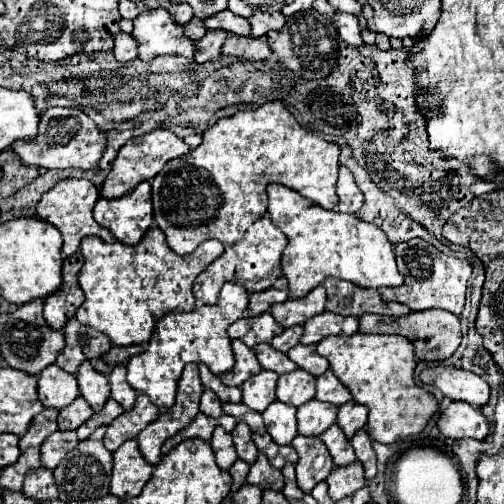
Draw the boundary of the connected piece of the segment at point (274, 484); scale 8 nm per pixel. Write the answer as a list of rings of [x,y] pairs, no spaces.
[[[260,453],[258,459],[256,459],[256,463],[250,467],[250,473],[248,473],[246,481],[248,481],[250,485],[260,487],[262,491],[266,491],[266,489],[282,491],[284,475],[282,475],[278,469],[274,469],[274,467],[270,465],[270,461],[268,461],[266,455]]]

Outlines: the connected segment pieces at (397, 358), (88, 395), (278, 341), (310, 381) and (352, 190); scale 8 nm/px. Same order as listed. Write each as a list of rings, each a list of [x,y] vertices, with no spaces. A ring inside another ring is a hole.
[[[336,335],[318,343],[318,353],[328,359],[334,375],[348,387],[354,401],[370,409],[366,431],[378,443],[392,445],[398,439],[420,433],[438,411],[438,401],[414,383],[414,347],[402,335]]]
[[[84,361],[76,373],[80,395],[88,401],[88,405],[94,409],[94,413],[100,413],[104,403],[110,397],[110,385],[108,379],[98,373],[88,361]]]
[[[294,325],[290,329],[284,329],[282,335],[276,335],[270,345],[282,353],[288,353],[294,345],[300,343],[300,337],[302,337],[302,325]]]
[[[296,369],[294,373],[280,375],[280,379],[278,379],[276,397],[282,403],[300,407],[300,405],[308,403],[310,399],[314,399],[314,393],[316,393],[316,377],[310,375],[308,371]]]
[[[340,167],[340,177],[338,177],[338,183],[336,183],[336,193],[340,197],[338,211],[352,213],[352,215],[360,211],[360,207],[364,203],[364,195],[358,189],[358,185],[354,183],[354,177],[352,177],[352,173],[346,167]]]

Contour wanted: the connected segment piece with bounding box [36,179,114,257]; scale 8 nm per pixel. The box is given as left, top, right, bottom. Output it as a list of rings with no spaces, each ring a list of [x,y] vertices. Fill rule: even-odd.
[[[64,179],[40,199],[40,203],[36,207],[36,213],[38,213],[38,217],[42,221],[54,225],[62,233],[62,237],[64,237],[62,253],[66,257],[74,255],[78,251],[78,247],[80,247],[80,241],[84,237],[88,237],[88,235],[96,235],[106,243],[114,241],[114,235],[108,229],[104,229],[102,225],[98,225],[94,221],[94,217],[92,217],[92,209],[94,209],[94,203],[98,201],[98,197],[100,195],[98,195],[96,187],[90,181],[86,181],[86,179]]]

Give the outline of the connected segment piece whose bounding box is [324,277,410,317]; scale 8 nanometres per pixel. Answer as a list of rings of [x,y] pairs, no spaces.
[[[326,279],[324,281],[328,301],[326,309],[338,315],[354,315],[360,317],[364,313],[376,313],[376,315],[390,315],[390,317],[402,317],[408,315],[410,309],[402,303],[392,303],[392,309],[386,301],[382,301],[378,289],[362,289],[350,281],[342,279]]]

